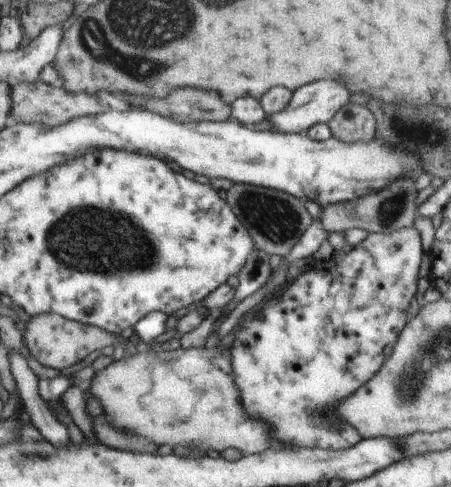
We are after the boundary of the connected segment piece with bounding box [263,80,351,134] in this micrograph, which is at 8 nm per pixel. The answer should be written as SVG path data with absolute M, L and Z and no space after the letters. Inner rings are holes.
M319 80L315 84L306 84L293 92L290 104L283 108L281 112L275 114L265 114L263 120L271 124L269 131L282 132L283 134L302 133L309 131L315 124L326 124L326 122L343 106L349 102L351 93L347 90L346 84L341 84L338 80Z

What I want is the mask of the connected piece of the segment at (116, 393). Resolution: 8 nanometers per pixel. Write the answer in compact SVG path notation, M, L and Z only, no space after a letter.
M139 347L130 352L129 356L113 360L102 370L95 372L91 378L91 396L101 400L105 414L113 420L115 428L123 428L155 444L171 444L171 446L195 446L201 450L225 450L235 448L243 456L263 452L263 450L279 450L281 444L275 444L271 432L265 432L266 424L247 416L243 408L241 394L235 386L231 372L231 356L229 349L190 348L183 350L163 351L156 347Z

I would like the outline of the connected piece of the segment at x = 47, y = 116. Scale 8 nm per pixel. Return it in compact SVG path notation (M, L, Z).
M37 79L35 82L15 82L12 89L12 110L9 121L17 124L45 124L45 126L57 126L65 124L75 116L83 114L95 114L99 112L99 104L93 96L87 94L67 94L67 90L60 85L45 84Z

